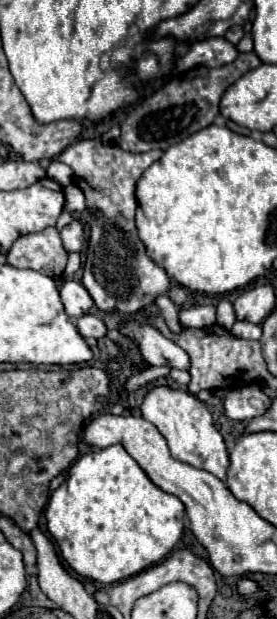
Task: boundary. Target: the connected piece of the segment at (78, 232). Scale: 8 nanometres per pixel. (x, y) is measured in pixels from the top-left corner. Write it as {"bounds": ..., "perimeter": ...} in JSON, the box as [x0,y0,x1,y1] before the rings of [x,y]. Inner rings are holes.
{"bounds":[61,219,85,251],"perimeter":[[[73,219],[67,227],[63,227],[61,229],[61,239],[63,239],[63,247],[67,251],[81,251],[83,241],[85,241],[83,221],[81,219]]]}

